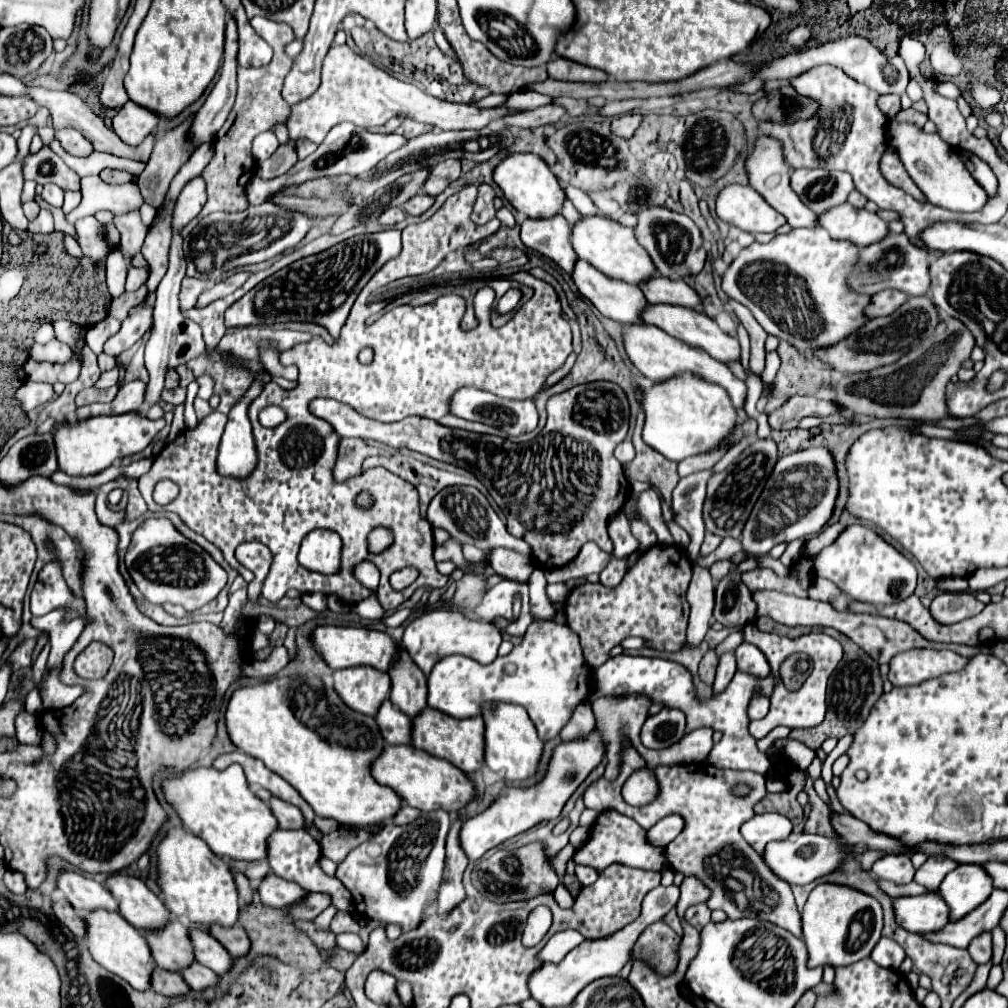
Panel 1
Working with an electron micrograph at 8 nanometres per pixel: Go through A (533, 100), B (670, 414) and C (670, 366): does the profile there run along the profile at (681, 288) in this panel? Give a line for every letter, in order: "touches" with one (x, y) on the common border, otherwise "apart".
A: apart
B: apart
C: apart

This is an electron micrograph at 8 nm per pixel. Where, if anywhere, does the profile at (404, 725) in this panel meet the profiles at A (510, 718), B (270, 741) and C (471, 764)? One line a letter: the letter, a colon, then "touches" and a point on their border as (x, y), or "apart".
A: apart
B: touches (379, 730)
C: touches (410, 730)

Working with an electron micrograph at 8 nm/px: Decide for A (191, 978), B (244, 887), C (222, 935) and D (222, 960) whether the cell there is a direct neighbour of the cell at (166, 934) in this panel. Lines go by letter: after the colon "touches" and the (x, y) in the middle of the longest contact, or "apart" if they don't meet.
A: touches (186, 966)
B: apart
C: apart
D: touches (191, 944)

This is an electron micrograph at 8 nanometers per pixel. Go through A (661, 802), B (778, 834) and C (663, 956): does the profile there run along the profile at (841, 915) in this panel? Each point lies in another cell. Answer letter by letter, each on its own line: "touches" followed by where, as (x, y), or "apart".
A: touches (800, 924)
B: apart
C: apart

